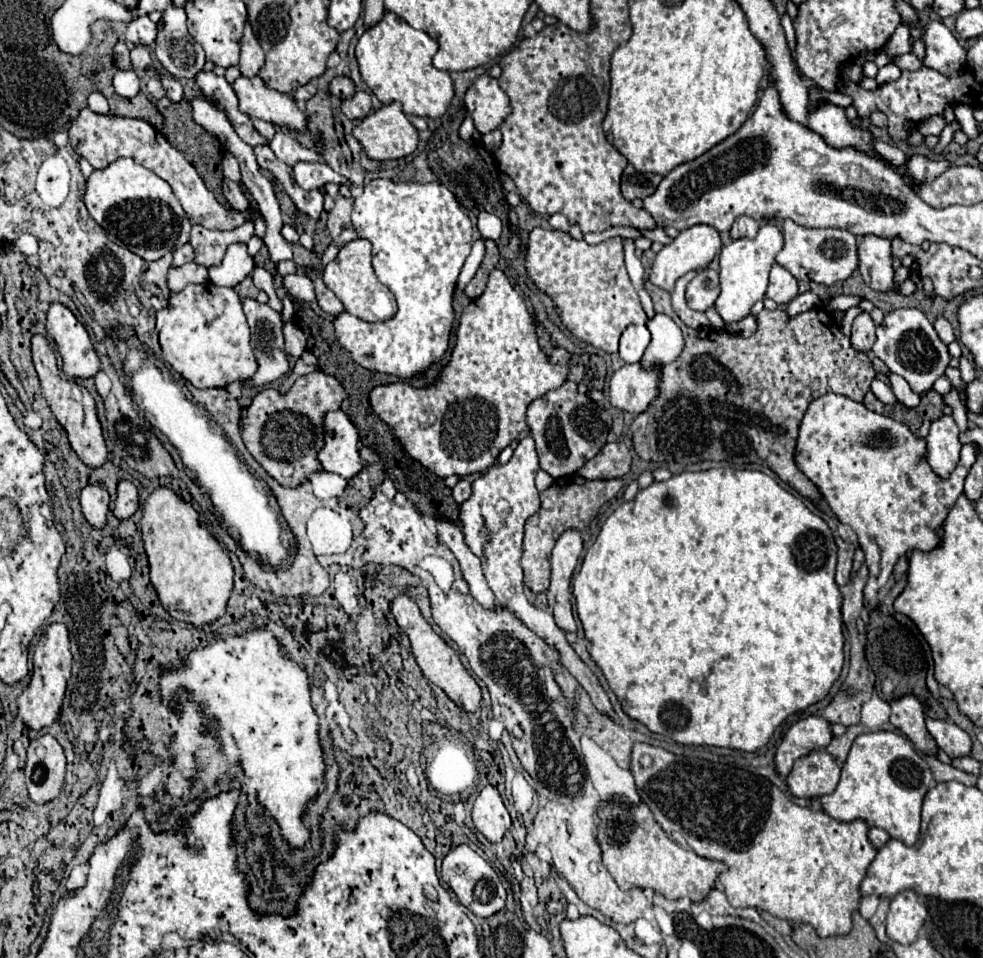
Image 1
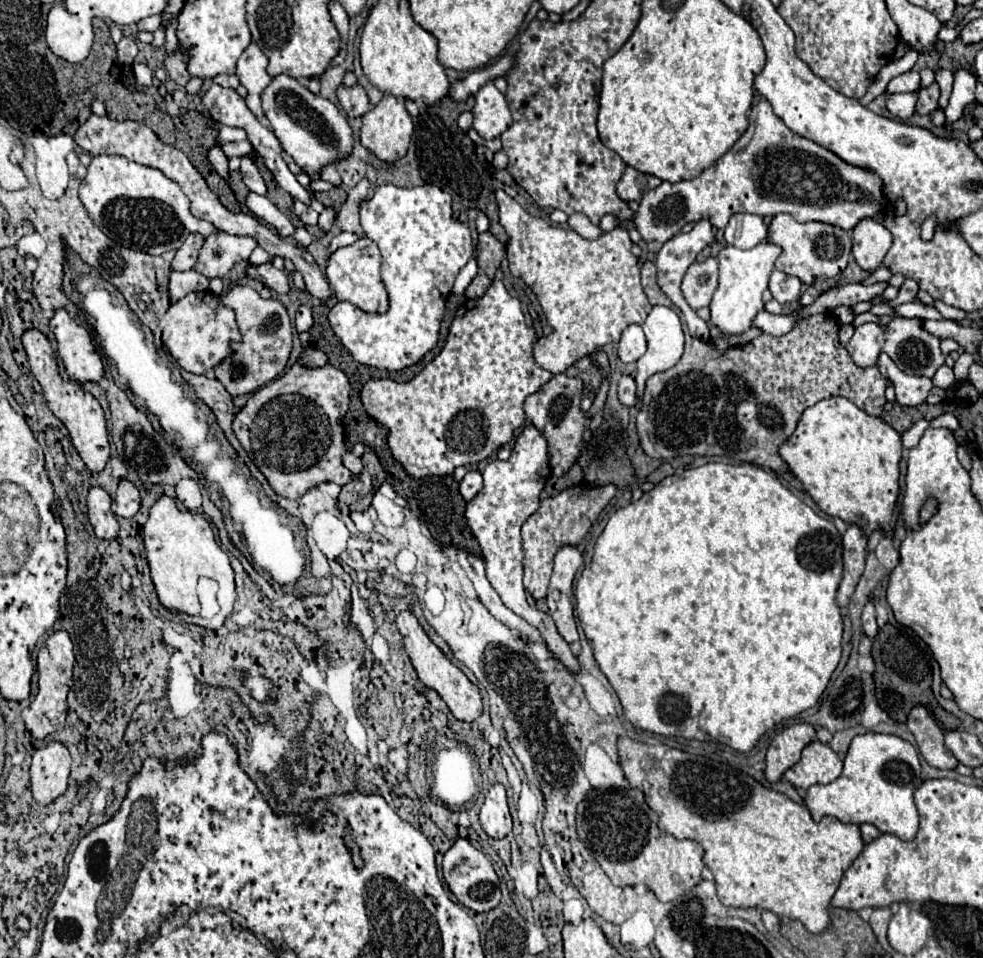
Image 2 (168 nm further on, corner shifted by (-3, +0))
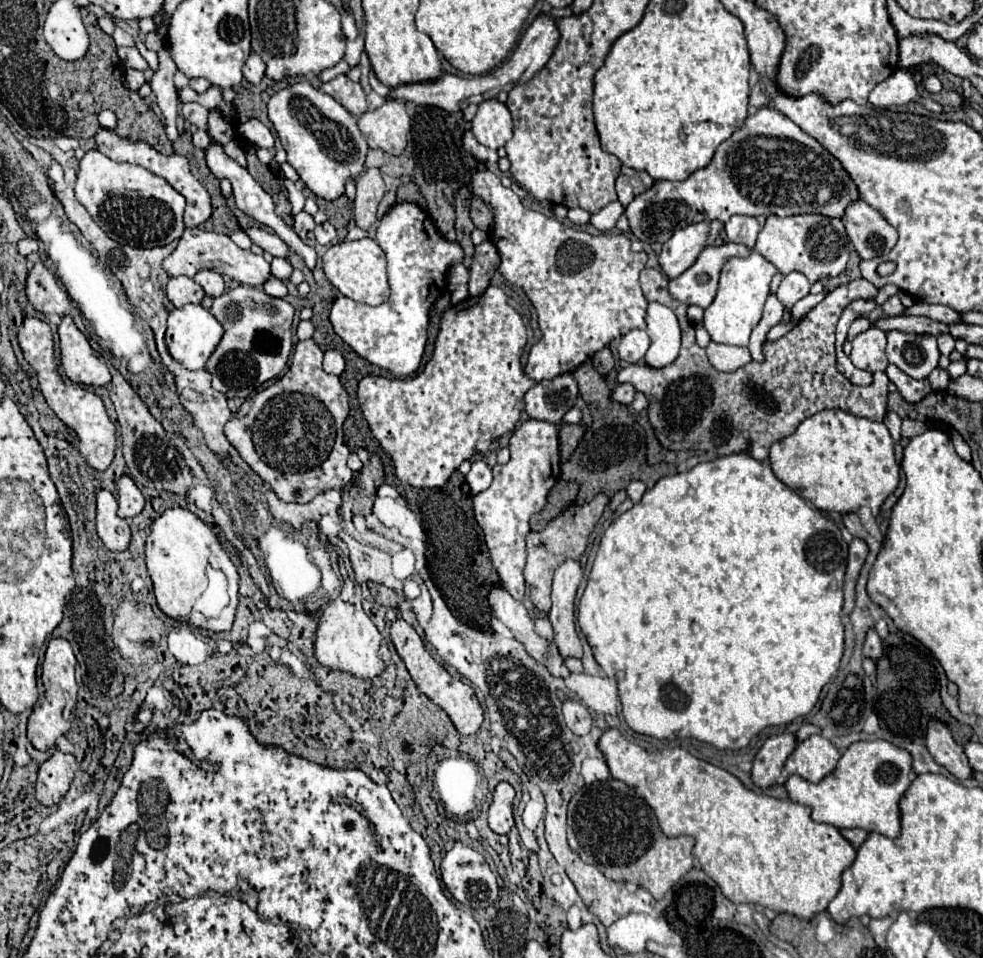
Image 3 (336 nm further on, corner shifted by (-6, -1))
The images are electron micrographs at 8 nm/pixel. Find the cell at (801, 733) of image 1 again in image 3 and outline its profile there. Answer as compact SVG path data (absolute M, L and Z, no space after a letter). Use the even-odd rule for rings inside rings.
M794 733L768 737L754 759L754 769L752 769L754 785L760 789L774 785L782 773L786 759L792 755L796 745L798 745L798 737Z

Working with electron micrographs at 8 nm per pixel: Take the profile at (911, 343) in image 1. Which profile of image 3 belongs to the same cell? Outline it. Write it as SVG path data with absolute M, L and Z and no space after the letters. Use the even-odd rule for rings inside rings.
M890 331L886 357L906 375L914 379L926 379L932 369L938 367L940 351L936 337L932 335L910 335L902 331Z

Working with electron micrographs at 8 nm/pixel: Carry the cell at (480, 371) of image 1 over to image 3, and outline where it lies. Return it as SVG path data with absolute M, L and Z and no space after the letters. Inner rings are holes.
M488 287L484 295L478 295L478 297L468 297L464 299L462 303L450 307L444 315L442 315L442 325L440 325L440 333L438 333L438 339L436 339L436 349L434 349L434 355L432 359L428 361L428 365L424 367L424 371L408 381L392 381L392 379L386 379L386 377L378 377L378 375L368 375L364 377L360 383L358 383L358 403L360 403L360 409L372 429L372 435L380 441L380 445L384 447L384 451L392 457L394 461L394 469L396 469L396 475L398 479L402 481L408 481L412 487L442 487L450 475L460 467L462 461L466 459L472 459L476 453L486 453L492 445L492 441L500 439L502 435L510 433L518 419L520 419L520 411L524 409L524 395L528 389L532 389L536 385L534 379L526 377L524 373L524 365L522 365L522 351L524 351L524 345L526 345L526 327L524 327L524 321L522 317L508 305L508 297L506 293L500 289L500 287Z

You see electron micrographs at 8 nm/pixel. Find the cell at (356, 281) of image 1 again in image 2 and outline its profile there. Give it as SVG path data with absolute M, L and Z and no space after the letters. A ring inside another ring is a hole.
M359 238L355 244L339 248L327 258L325 274L337 300L347 300L365 312L387 312L389 298L381 282L379 268L381 268L381 254L377 244L369 238Z

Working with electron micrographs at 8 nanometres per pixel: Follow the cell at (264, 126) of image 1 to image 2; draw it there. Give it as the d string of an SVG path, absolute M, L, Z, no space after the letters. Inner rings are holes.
M251 42L237 62L237 78L247 88L245 102L249 110L261 122L265 120L265 114L261 110L261 94L263 94L263 88L267 88L267 84L271 82L271 76L267 74L265 68L267 68L267 56L259 50L255 42Z

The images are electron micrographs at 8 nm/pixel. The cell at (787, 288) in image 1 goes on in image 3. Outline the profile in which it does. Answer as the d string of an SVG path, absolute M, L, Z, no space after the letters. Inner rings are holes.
M788 273L782 277L782 283L778 287L776 297L780 299L780 303L786 309L792 309L802 297L806 297L810 293L810 283L802 273Z

